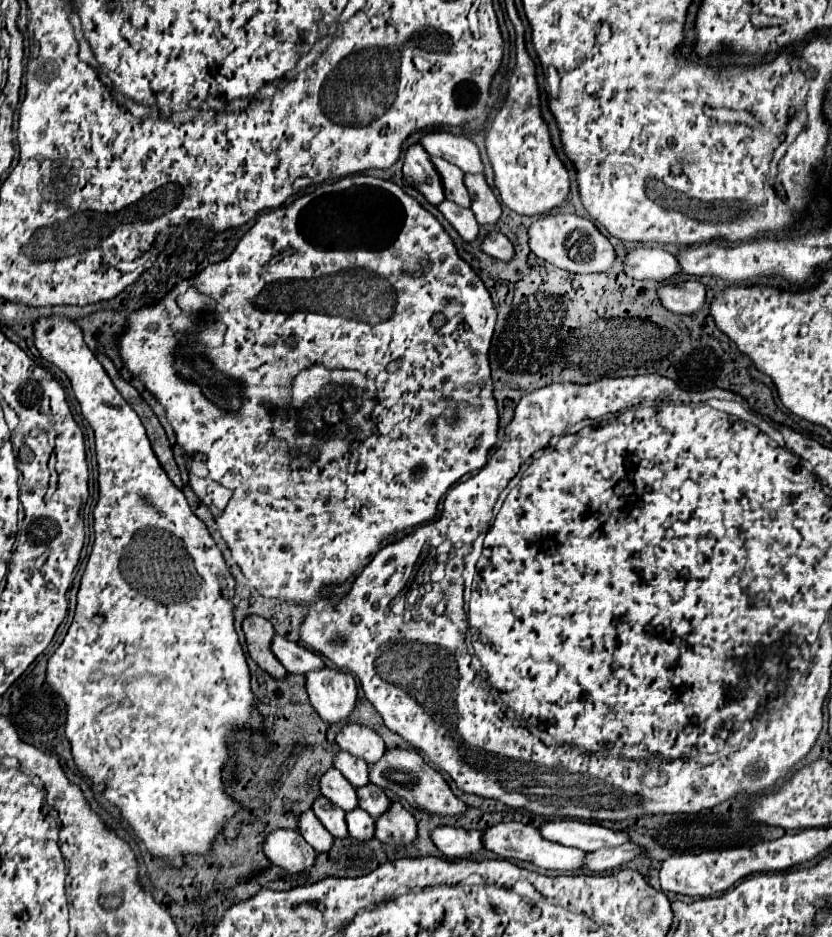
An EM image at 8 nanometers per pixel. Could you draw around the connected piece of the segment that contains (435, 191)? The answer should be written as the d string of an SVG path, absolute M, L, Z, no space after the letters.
M414 144L406 150L402 174L404 174L404 182L420 190L430 204L436 206L446 200L440 174L432 164L430 154L420 144Z

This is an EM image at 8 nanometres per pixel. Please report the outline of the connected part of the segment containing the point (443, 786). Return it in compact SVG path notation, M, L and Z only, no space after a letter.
M400 748L388 750L384 758L380 758L380 762L376 762L376 766L370 768L370 774L372 774L372 784L380 788L390 788L394 794L406 800L412 808L438 814L438 816L446 816L446 818L456 818L456 816L466 814L468 806L452 794L442 774L434 770L432 766L428 766L424 758L414 750L400 750Z

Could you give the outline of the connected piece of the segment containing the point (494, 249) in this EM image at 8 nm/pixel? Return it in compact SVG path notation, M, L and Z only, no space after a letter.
M490 232L482 242L482 250L504 262L510 262L514 256L514 246L502 232Z

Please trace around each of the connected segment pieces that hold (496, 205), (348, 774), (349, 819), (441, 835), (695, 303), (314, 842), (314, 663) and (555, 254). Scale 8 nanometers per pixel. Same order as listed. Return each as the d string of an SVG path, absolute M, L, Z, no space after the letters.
M466 174L464 182L470 192L472 212L478 220L478 224L496 224L502 214L502 204L494 196L484 174Z
M342 750L342 754L336 756L334 768L338 768L338 770L344 774L344 778L346 778L354 788L362 788L362 786L368 786L368 784L370 784L368 768L366 768L366 762L364 762L362 758L350 756L348 752Z
M360 808L346 812L346 824L348 824L348 832L352 838L362 840L362 842L368 842L374 838L376 820L368 812L364 812Z
M440 826L432 832L432 840L438 850L448 858L470 858L484 850L482 830L464 830L452 826Z
M698 280L664 284L658 294L664 306L674 314L696 314L706 304L706 286Z
M312 810L304 812L300 816L300 826L298 826L300 834L306 838L306 842L318 850L318 852L328 852L334 844L334 836L322 826L322 822L316 818L316 814Z
M274 636L272 652L276 654L276 658L282 662L282 666L290 674L308 674L312 670L324 668L324 662L320 660L318 654L314 654L312 650L306 650L304 646L290 642L282 636Z
M576 214L542 216L530 226L528 232L530 232L530 248L538 258L574 274L608 272L616 260L614 246L610 244L610 240L604 234L600 234L600 230L590 220L580 218Z

